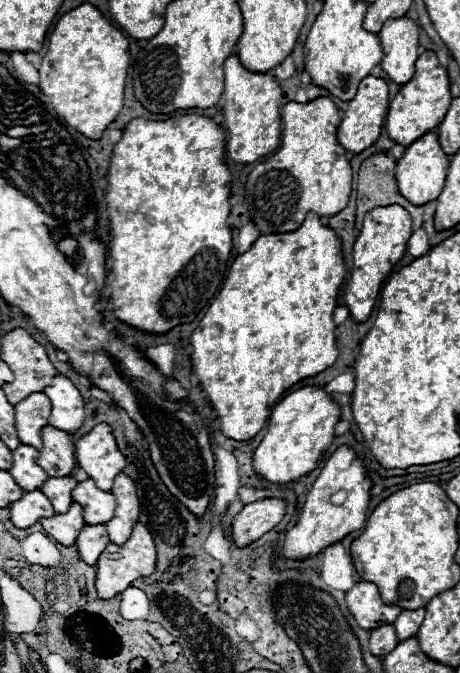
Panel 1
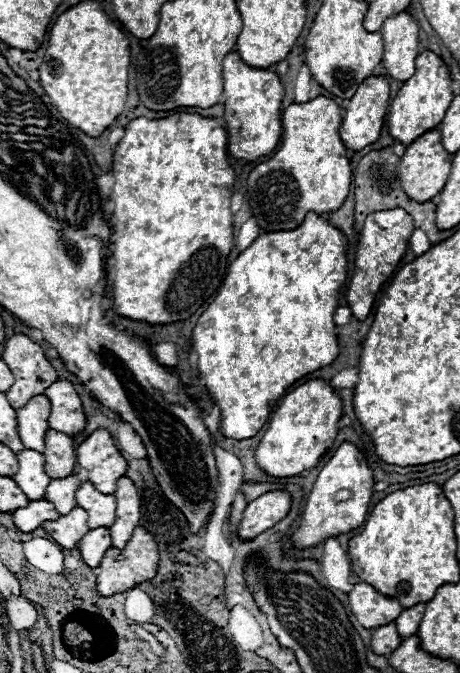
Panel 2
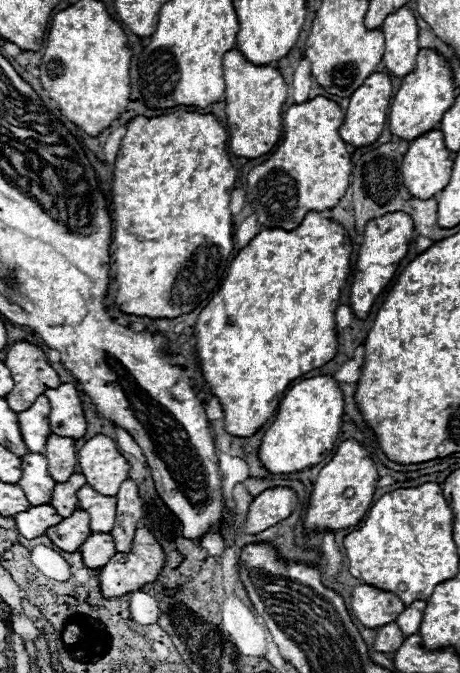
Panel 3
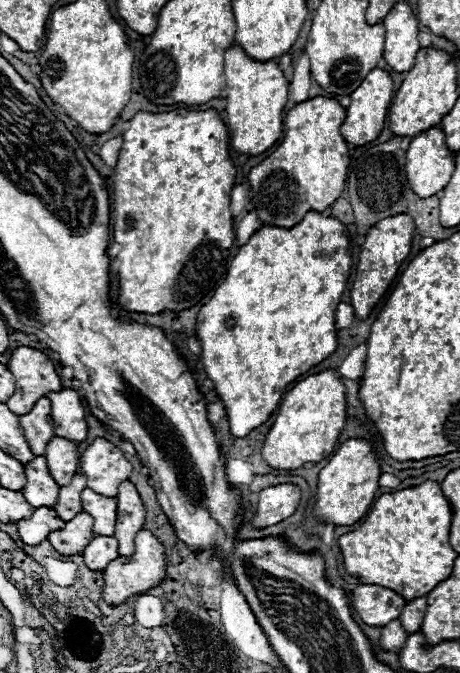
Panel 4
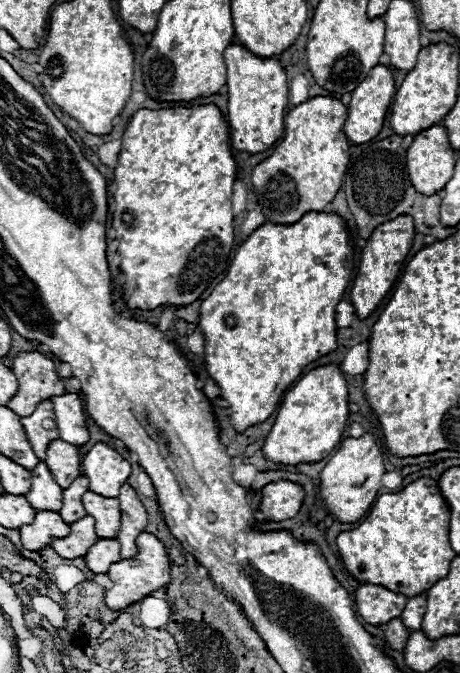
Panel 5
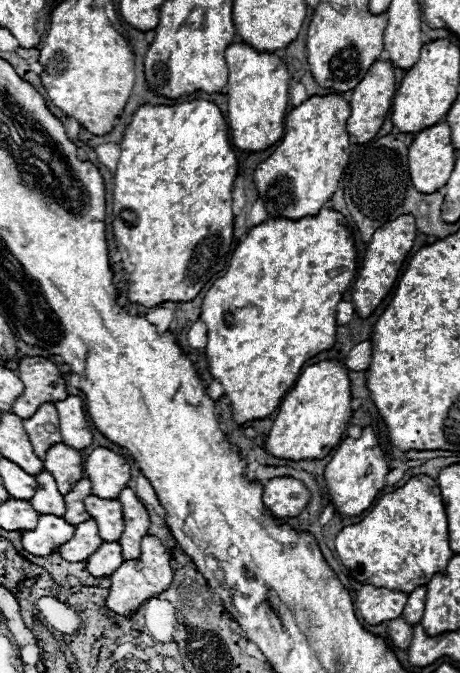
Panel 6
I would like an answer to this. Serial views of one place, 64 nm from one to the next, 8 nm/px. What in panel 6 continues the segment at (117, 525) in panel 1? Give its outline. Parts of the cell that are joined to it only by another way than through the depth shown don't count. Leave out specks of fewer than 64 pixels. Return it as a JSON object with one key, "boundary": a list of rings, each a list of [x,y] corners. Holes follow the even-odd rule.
{"boundary":[[[124,488],[118,496],[124,514],[124,532],[120,536],[124,560],[136,560],[140,556],[140,540],[148,532],[150,516],[132,488]]]}

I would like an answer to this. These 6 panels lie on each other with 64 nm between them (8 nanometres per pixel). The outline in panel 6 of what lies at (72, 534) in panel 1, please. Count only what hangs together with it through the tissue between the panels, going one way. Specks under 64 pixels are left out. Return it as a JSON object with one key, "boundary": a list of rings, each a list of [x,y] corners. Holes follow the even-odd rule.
{"boundary":[[[92,518],[74,526],[74,536],[58,548],[58,554],[68,562],[84,562],[102,544],[98,526]]]}

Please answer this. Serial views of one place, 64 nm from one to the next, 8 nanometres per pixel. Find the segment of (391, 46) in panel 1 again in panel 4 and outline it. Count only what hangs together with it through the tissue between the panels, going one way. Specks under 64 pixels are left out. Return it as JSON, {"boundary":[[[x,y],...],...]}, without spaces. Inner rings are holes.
{"boundary":[[[406,2],[396,4],[382,20],[386,30],[384,60],[394,72],[408,72],[414,66],[418,42],[418,20]]]}

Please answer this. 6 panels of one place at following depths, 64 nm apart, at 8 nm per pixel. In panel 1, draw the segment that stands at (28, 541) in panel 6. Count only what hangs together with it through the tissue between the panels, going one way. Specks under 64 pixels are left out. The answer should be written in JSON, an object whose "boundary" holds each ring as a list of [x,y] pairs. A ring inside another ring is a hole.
{"boundary":[[[40,490],[22,492],[22,498],[12,502],[8,508],[10,508],[10,520],[18,528],[30,528],[34,526],[34,522],[38,522],[38,518],[56,514],[50,500]]]}

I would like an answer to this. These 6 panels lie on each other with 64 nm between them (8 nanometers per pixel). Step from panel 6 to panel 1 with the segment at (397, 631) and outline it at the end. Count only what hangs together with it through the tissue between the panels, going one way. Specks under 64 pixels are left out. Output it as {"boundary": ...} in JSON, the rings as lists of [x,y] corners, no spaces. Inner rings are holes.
{"boundary":[[[392,624],[370,630],[368,648],[374,656],[384,656],[384,654],[392,652],[396,646],[398,646],[398,640],[396,640],[396,632],[394,632]]]}

